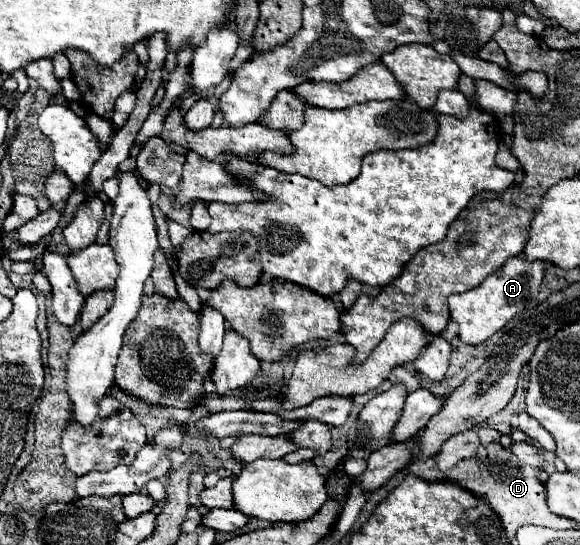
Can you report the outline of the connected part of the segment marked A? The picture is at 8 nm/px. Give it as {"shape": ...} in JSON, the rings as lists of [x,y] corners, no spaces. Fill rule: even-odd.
{"shape":[[[524,255],[510,257],[502,269],[488,275],[478,287],[448,297],[450,319],[458,323],[458,337],[466,345],[478,345],[500,331],[508,321],[526,309],[536,299],[540,283],[544,279],[544,263],[526,261]]]}

